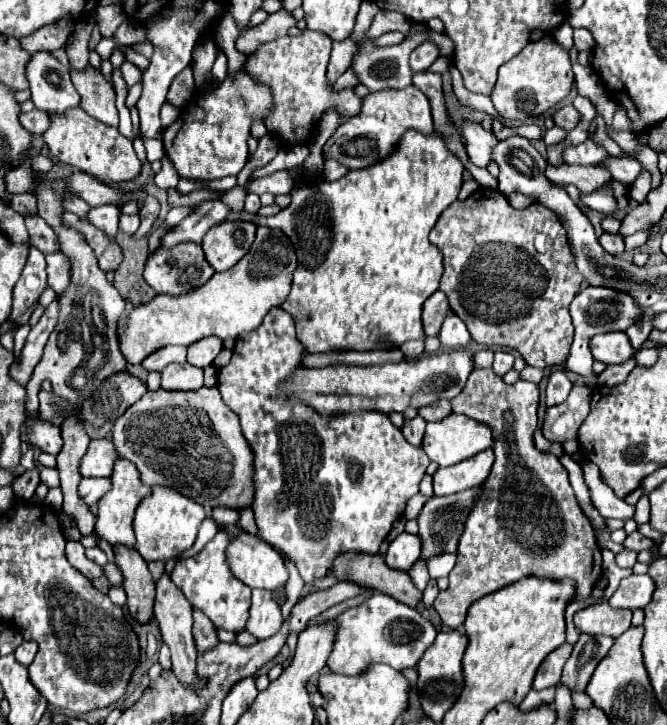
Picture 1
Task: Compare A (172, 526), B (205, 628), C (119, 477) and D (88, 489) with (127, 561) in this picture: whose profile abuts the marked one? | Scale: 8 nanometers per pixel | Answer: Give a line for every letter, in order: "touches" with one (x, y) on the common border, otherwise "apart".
A: touches (140, 554)
B: apart
C: touches (124, 546)
D: apart

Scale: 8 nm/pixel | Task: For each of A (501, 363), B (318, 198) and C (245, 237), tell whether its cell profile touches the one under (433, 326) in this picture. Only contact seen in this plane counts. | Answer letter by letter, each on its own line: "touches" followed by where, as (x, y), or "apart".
A: apart
B: touches (421, 313)
C: apart

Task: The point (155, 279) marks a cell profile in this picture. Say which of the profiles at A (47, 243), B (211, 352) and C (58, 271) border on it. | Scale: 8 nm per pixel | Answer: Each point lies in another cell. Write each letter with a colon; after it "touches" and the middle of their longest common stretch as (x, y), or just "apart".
A: apart
B: apart
C: apart

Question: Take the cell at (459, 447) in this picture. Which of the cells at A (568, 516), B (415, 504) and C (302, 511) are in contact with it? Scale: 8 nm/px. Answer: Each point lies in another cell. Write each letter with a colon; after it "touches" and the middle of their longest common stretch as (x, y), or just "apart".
A: touches (478, 422)
B: apart
C: touches (426, 454)

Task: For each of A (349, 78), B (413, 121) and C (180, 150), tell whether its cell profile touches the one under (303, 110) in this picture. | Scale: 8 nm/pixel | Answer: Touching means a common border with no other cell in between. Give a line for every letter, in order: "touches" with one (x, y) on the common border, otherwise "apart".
A: touches (341, 88)
B: touches (356, 113)
C: touches (261, 84)

